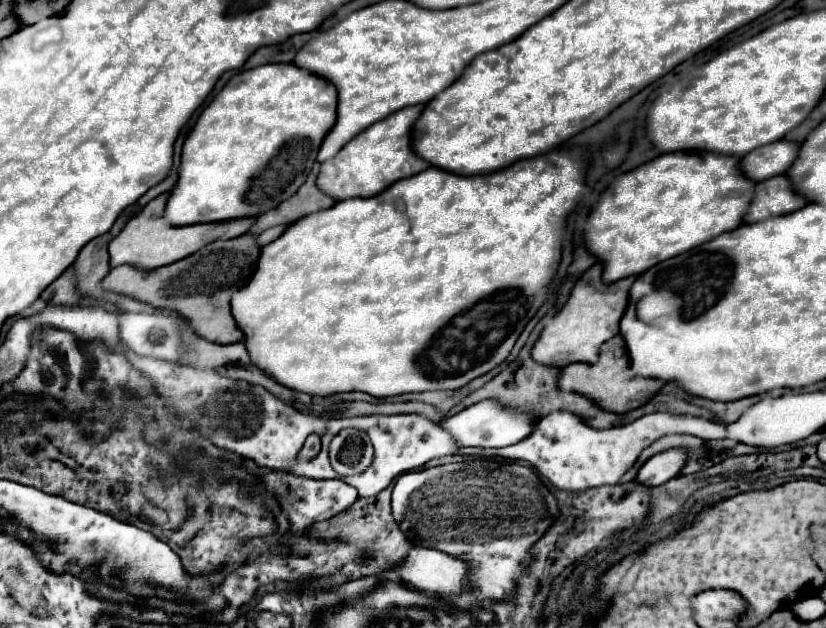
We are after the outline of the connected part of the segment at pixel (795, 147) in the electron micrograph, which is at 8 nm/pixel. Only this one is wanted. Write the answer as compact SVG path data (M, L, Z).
M775 141L763 147L753 149L741 159L741 171L753 181L763 181L767 177L775 177L785 173L795 159L799 157L799 143L793 141Z

